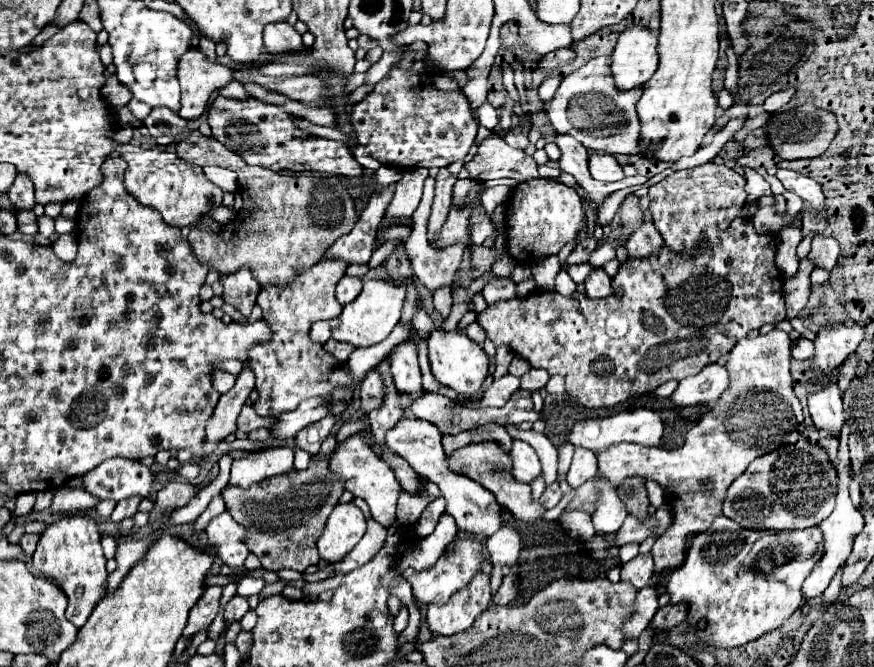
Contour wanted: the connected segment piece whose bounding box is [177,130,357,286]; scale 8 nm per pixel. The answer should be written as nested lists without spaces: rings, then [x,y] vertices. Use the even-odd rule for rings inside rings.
[[[197,130],[181,138],[177,144],[177,156],[181,160],[201,164],[201,168],[221,166],[237,174],[239,194],[243,196],[243,208],[237,216],[219,232],[191,228],[187,234],[187,242],[195,256],[211,270],[217,270],[219,278],[229,276],[239,268],[249,268],[261,286],[287,286],[297,272],[317,264],[319,254],[325,252],[339,236],[351,232],[357,220],[353,198],[337,176],[285,176],[263,166],[247,166],[239,154]]]

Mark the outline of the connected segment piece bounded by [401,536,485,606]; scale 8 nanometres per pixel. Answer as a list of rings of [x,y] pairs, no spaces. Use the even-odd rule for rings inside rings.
[[[459,536],[457,540],[453,540],[451,544],[447,544],[445,552],[439,556],[439,560],[423,570],[423,572],[417,572],[413,568],[407,568],[403,570],[401,574],[405,576],[405,580],[411,584],[413,588],[413,596],[415,596],[415,602],[419,606],[429,606],[429,604],[437,604],[437,606],[443,606],[457,590],[465,588],[471,578],[481,570],[481,564],[485,562],[485,554],[483,554],[483,544],[475,538],[465,538],[465,536]]]

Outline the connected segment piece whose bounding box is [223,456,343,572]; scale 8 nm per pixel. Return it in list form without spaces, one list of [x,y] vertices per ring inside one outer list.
[[[311,458],[307,470],[293,470],[283,476],[267,478],[251,488],[227,488],[223,500],[231,516],[247,528],[245,544],[253,552],[265,570],[279,572],[283,568],[305,572],[307,566],[319,562],[317,540],[323,534],[325,522],[331,510],[337,506],[343,494],[339,476],[329,472],[329,458]]]

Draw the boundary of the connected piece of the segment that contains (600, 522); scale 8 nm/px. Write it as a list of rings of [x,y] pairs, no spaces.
[[[595,476],[593,484],[597,490],[595,512],[591,514],[593,526],[599,534],[613,534],[621,528],[627,516],[625,504],[617,496],[617,486],[613,486],[605,476]]]

